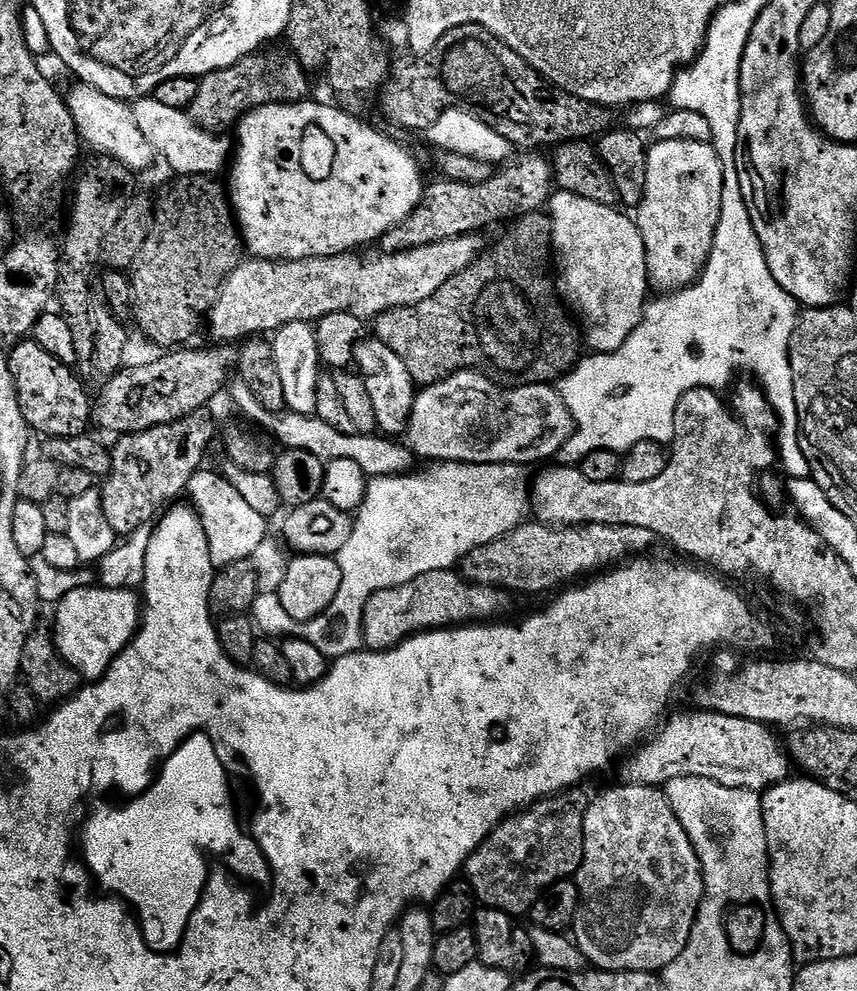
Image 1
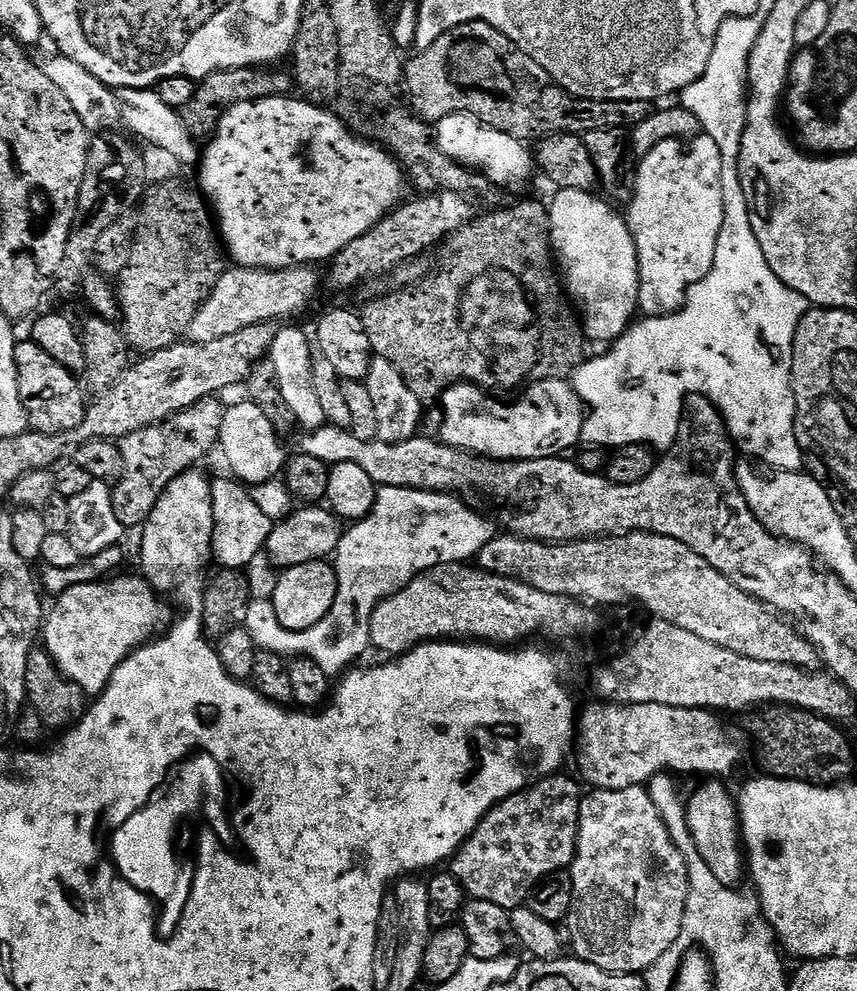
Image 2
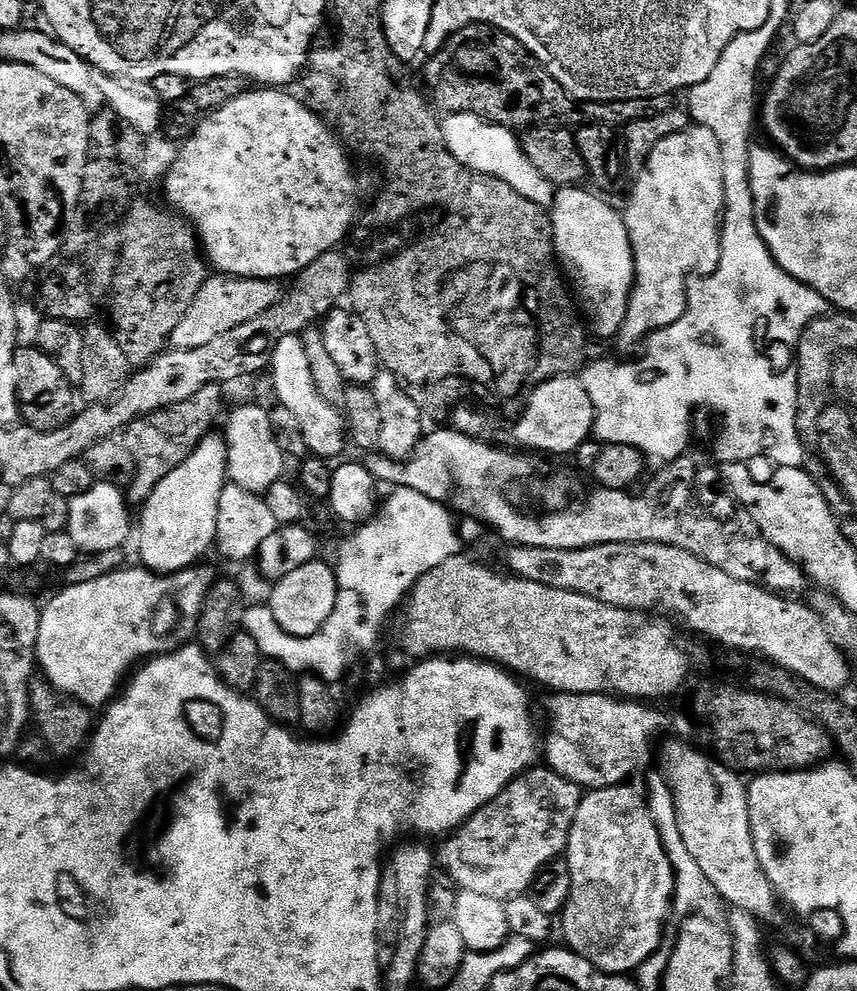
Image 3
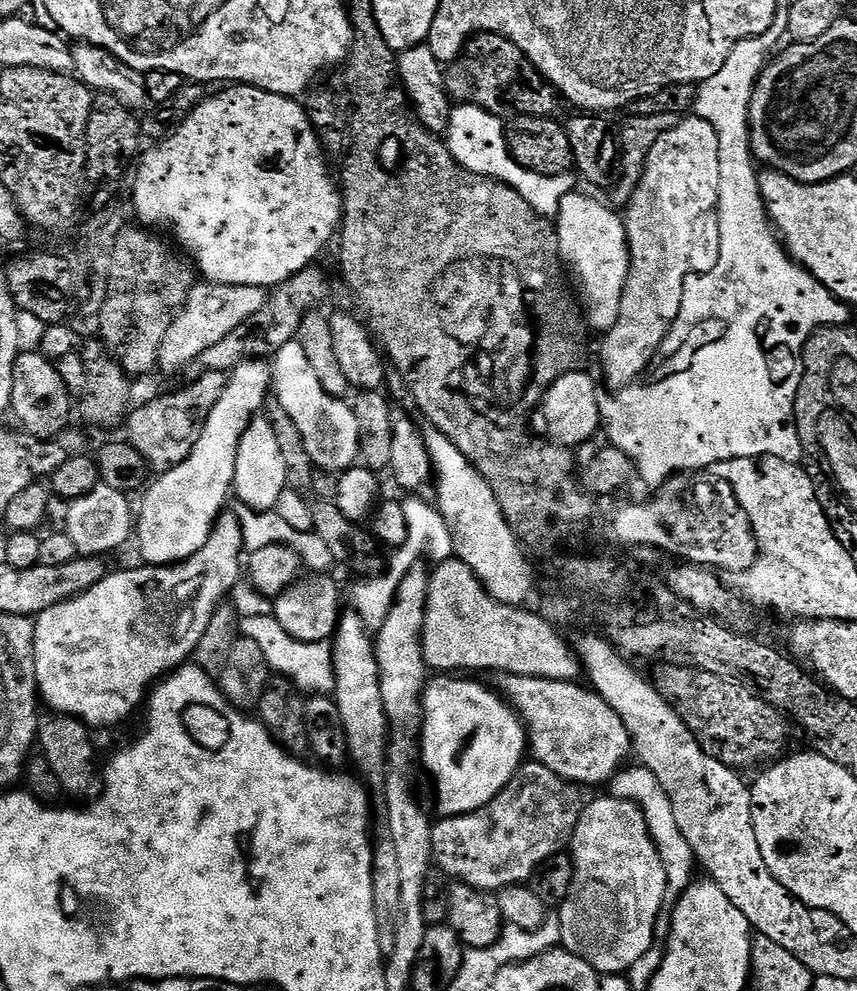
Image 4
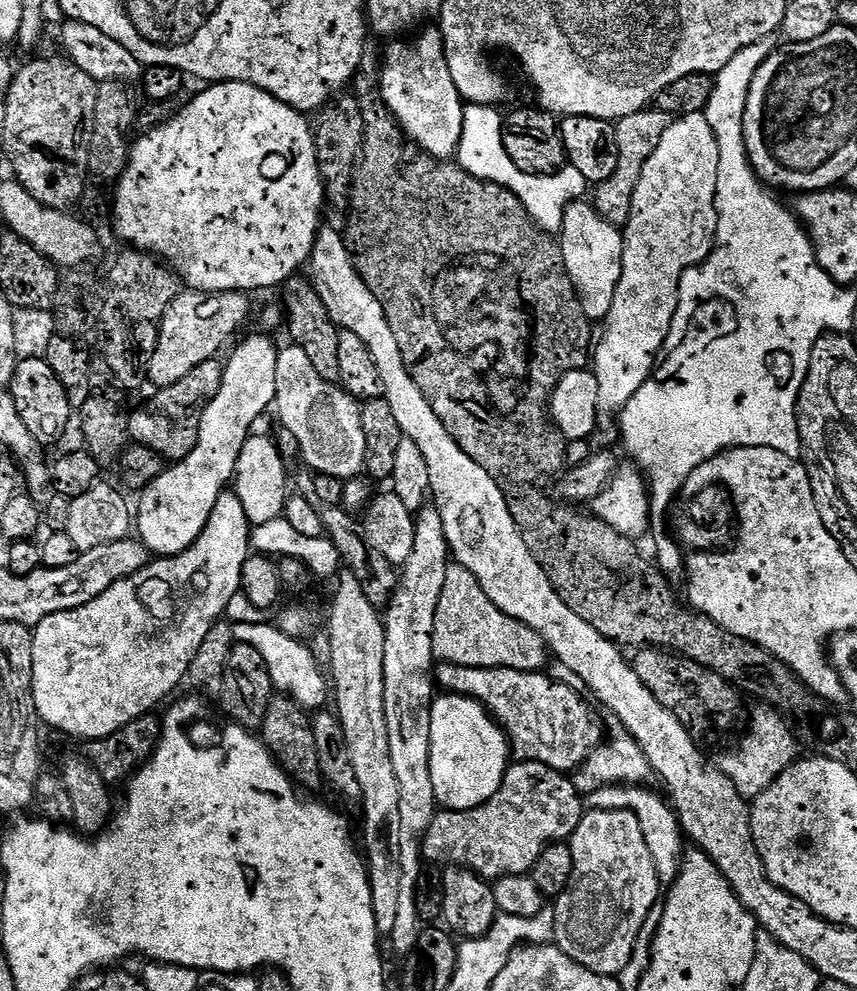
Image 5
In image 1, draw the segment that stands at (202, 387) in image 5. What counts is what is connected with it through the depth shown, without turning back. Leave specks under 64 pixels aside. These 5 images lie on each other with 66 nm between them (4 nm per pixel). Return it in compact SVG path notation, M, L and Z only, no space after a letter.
M197 414L145 432L133 432L115 441L117 444L111 449L112 469L99 491L102 510L117 537L127 538L139 527L151 525L176 502L171 500L187 493L188 483L205 463L204 455L211 440L211 422L204 414Z

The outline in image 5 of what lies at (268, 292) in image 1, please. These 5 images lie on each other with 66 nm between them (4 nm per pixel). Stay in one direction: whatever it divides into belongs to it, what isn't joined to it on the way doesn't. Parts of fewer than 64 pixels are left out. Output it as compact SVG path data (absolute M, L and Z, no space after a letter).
M181 291L160 323L158 344L148 364L148 380L157 389L180 382L202 362L215 359L248 314L249 297L240 292Z

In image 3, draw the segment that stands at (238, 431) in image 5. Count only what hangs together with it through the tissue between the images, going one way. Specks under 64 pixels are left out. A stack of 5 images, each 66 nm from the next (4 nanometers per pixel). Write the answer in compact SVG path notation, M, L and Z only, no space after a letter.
M210 434L202 441L197 448L150 494L150 498L142 506L144 512L140 516L140 556L143 567L150 572L157 574L171 574L181 572L187 568L199 565L200 560L208 552L208 547L215 545L216 541L216 520L219 518L219 499L222 497L223 488L228 477L227 446L225 437L218 434Z

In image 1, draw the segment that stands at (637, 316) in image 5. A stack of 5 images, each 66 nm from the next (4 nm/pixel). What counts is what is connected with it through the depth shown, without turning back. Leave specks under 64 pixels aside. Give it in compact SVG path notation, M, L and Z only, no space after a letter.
M662 140L649 147L646 190L634 219L642 234L648 282L657 293L679 292L704 271L720 217L723 185L722 162L711 144Z

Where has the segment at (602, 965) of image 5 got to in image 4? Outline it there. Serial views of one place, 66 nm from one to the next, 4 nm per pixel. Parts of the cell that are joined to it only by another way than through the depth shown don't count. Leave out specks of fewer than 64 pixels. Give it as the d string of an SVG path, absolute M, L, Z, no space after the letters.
M609 794L603 796L585 807L570 845L574 862L571 896L586 896L586 904L588 896L598 896L598 900L596 906L590 904L586 910L588 916L580 918L582 912L578 912L578 926L574 926L570 902L560 903L560 942L563 951L582 958L594 970L627 974L656 939L658 914L666 898L666 870L637 804Z

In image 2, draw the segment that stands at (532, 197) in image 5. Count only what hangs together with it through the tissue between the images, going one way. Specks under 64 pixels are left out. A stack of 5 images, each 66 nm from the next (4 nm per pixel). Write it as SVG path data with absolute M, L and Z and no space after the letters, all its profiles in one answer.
M460 112L453 116L443 116L434 126L434 143L440 147L442 154L452 160L483 174L496 184L520 184L531 172L534 172L534 156L526 149L525 141L516 140L510 134L494 130L490 125L464 116Z

